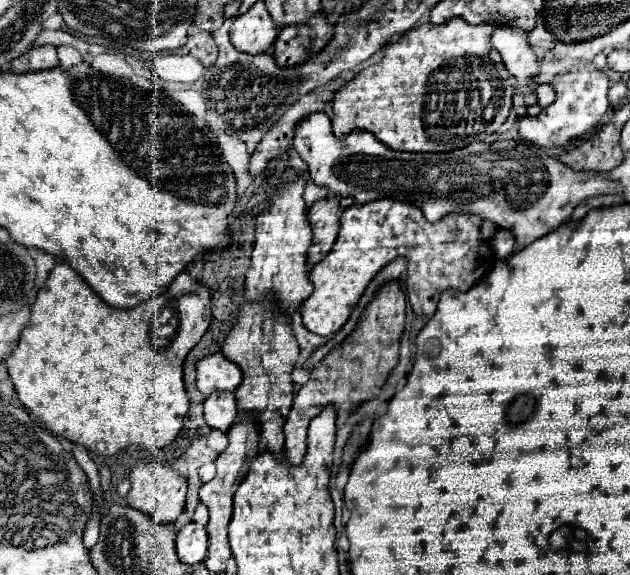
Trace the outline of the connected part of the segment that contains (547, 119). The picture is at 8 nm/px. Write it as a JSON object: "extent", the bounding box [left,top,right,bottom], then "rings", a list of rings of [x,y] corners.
{"extent":[518,62,610,148],"rings":[[[576,62],[570,72],[558,74],[550,86],[556,92],[556,100],[542,108],[538,116],[522,116],[518,120],[518,136],[524,142],[530,142],[540,148],[550,148],[550,146],[570,146],[576,138],[582,134],[594,130],[610,110],[608,102],[608,88],[610,80],[602,70],[596,70],[592,62]]]}

